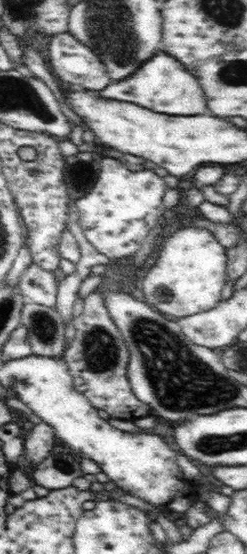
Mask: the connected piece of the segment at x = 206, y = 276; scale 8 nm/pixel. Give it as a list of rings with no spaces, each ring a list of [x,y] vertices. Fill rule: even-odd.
[[[188,226],[180,227],[164,241],[154,265],[148,269],[148,273],[142,279],[142,289],[145,301],[152,309],[156,309],[164,315],[174,315],[180,319],[216,307],[223,301],[222,289],[226,287],[228,279],[226,249],[207,231]]]

